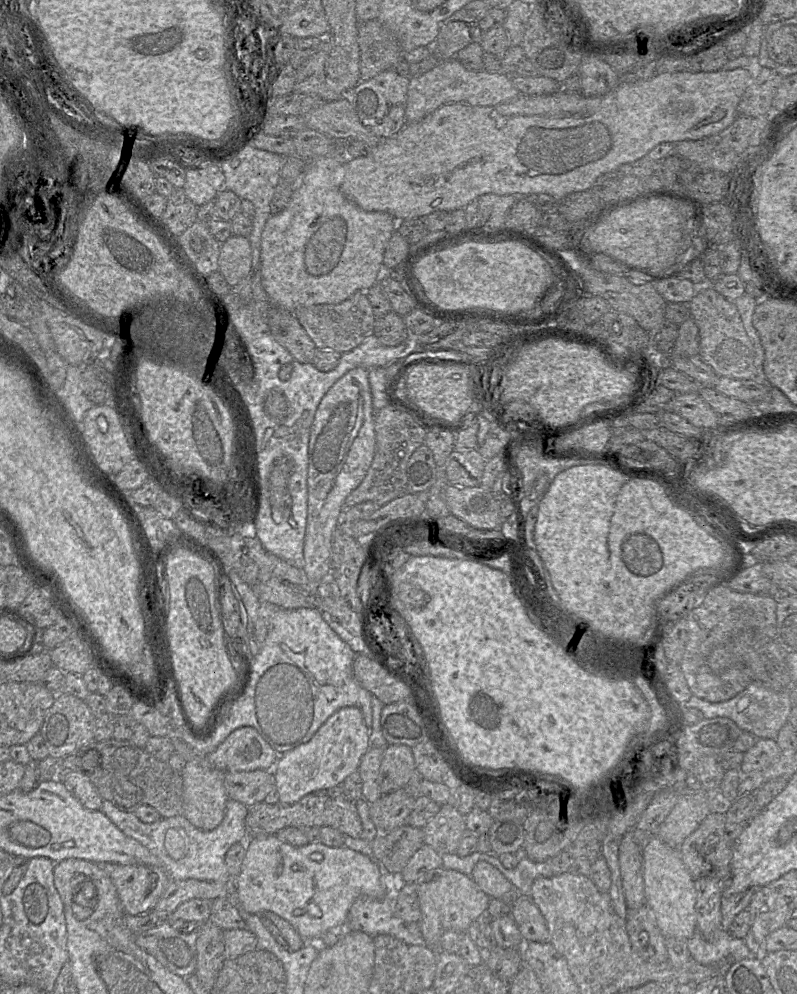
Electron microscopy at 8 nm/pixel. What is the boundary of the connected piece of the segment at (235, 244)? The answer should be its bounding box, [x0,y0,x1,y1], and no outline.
[218,235,251,287]

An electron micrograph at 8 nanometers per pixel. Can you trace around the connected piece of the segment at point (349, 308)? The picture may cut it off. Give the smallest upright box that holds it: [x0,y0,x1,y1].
[294,291,376,354]

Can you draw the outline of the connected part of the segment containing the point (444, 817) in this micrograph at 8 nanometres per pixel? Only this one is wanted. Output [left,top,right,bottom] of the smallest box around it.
[423,803,465,855]

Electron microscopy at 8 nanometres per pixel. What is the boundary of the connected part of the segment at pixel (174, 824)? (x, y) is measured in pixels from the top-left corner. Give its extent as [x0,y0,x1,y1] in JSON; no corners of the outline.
[101,799,248,898]

